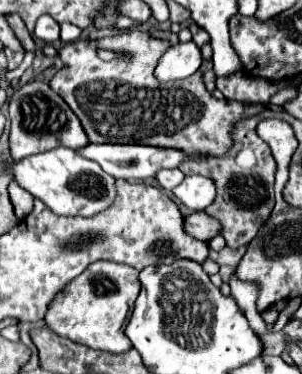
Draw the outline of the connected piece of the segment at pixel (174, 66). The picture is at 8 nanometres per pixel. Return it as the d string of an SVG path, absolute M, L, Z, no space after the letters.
M193 41L177 43L165 51L161 63L155 67L155 75L161 81L175 81L193 75L201 67L201 51Z

